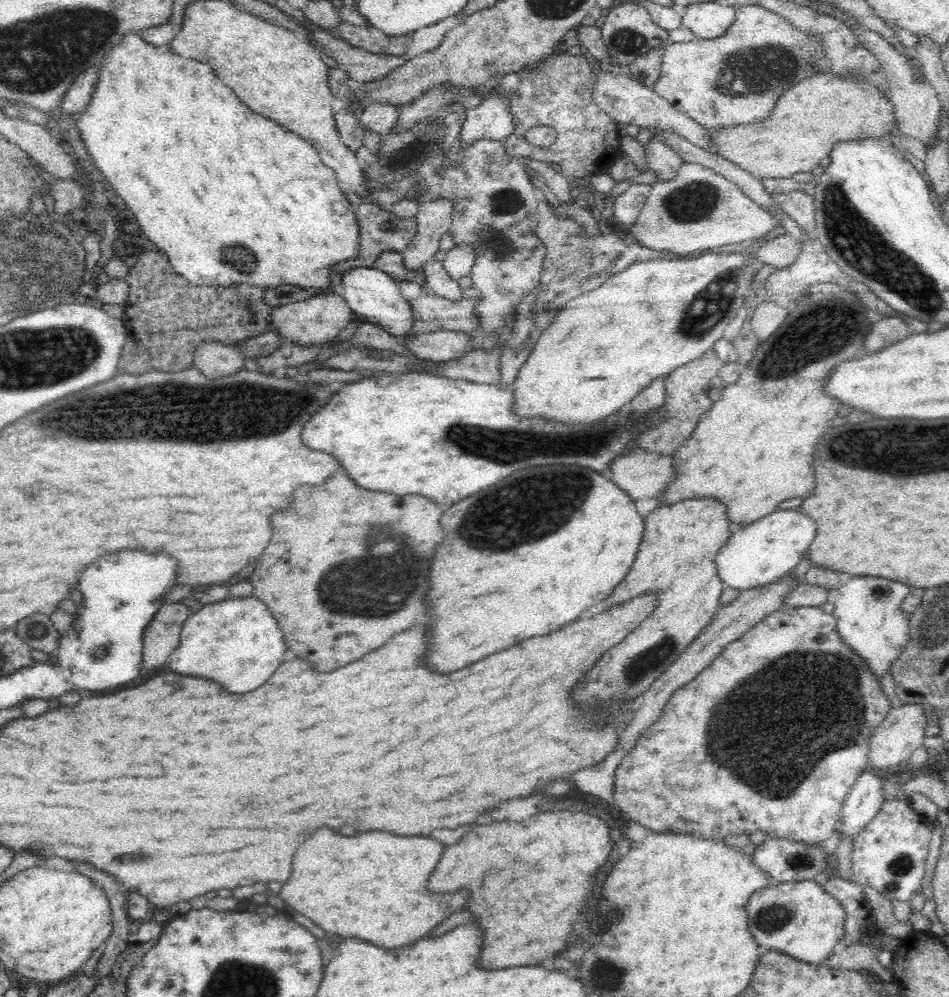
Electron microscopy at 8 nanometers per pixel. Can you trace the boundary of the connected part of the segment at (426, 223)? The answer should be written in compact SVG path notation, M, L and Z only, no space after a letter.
M434 200L420 205L417 214L418 232L400 253L408 271L423 269L424 263L439 250L440 237L449 232L452 224L453 200Z

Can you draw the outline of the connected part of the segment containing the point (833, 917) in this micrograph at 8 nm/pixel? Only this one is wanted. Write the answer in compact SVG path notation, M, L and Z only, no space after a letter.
M814 880L769 884L752 894L746 911L748 929L762 951L780 951L813 965L825 963L846 934L844 907Z

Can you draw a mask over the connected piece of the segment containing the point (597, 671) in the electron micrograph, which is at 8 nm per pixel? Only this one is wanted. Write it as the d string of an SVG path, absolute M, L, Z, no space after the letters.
M714 497L687 498L669 505L661 505L652 509L644 520L644 536L640 542L640 548L632 570L628 578L624 578L614 594L610 596L610 607L619 605L624 600L630 600L634 596L640 596L648 591L658 593L658 604L650 612L650 618L644 620L636 630L626 637L620 646L616 644L614 650L604 652L602 658L582 676L580 686L576 688L576 698L582 704L594 704L596 700L612 700L612 698L624 698L634 700L638 694L650 688L650 684L668 668L676 658L688 648L688 645L708 626L717 613L720 596L724 590L724 583L718 577L716 556L720 554L722 546L731 538L734 526L728 521L726 505L720 499Z

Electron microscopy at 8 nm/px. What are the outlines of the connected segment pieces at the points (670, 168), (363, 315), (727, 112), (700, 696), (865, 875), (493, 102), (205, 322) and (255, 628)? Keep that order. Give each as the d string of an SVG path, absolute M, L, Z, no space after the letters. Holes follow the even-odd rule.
M652 138L645 144L645 155L647 165L657 173L657 181L672 180L676 176L680 165L684 163L681 156L665 141Z
M352 268L348 274L344 274L340 279L344 287L343 298L348 302L352 312L361 321L380 324L383 328L394 335L394 337L411 337L413 332L414 317L409 298L403 298L401 290L394 279L387 272L376 268Z
M734 5L734 22L716 38L696 37L690 42L670 42L662 56L662 73L654 84L654 92L672 103L681 113L700 123L705 129L738 126L766 120L778 98L798 82L810 76L816 62L824 58L824 46L818 38L798 32L792 23L760 5Z
M820 606L786 607L768 614L762 622L758 622L752 630L748 630L740 640L730 642L718 658L707 666L688 682L684 688L680 688L666 704L664 712L660 714L658 722L648 728L634 750L622 760L618 772L616 772L616 792L614 792L614 806L624 814L630 816L630 821L636 822L654 830L654 832L680 832L680 834L692 834L693 837L702 839L727 839L731 836L751 835L762 830L767 836L792 839L808 845L822 845L825 840L833 836L838 826L846 795L864 769L868 769L870 740L873 730L886 718L892 710L888 696L882 691L880 678L876 677L866 663L852 647L848 647L838 629L836 629L836 617L822 611ZM824 636L823 641L818 641ZM802 678L804 684L810 688L814 696L804 696L802 690ZM726 770L732 772L732 776L726 776Z
M886 800L878 815L862 829L853 839L851 871L854 882L862 887L876 889L888 900L909 901L922 889L928 845L932 839L931 822L924 816L918 815L911 807L910 801Z
M489 89L478 106L465 109L466 119L458 136L459 143L457 143L457 147L466 148L474 140L484 140L484 138L501 141L503 138L507 138L510 133L513 133L515 124L514 117L510 112L509 96L501 96L496 89Z
M144 252L136 266L129 272L127 280L130 286L128 301L123 321L131 337L142 343L151 354L153 370L180 371L193 366L195 350L200 343L219 341L234 345L246 339L259 336L270 328L270 312L273 307L265 300L267 288L246 286L246 284L232 284L232 286L180 286L182 277L174 271L169 258L160 252Z
M227 598L204 605L184 619L178 648L170 655L172 672L218 680L230 692L242 694L260 688L282 664L288 650L284 631L260 599Z

